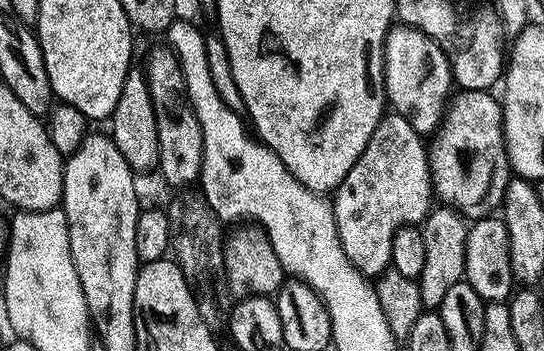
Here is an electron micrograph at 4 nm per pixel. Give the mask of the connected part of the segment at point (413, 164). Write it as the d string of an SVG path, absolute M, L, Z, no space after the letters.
M386 114L367 149L363 149L359 161L343 177L331 199L337 235L355 269L366 277L388 272L393 261L391 245L397 231L424 224L434 199L426 140L402 115Z

